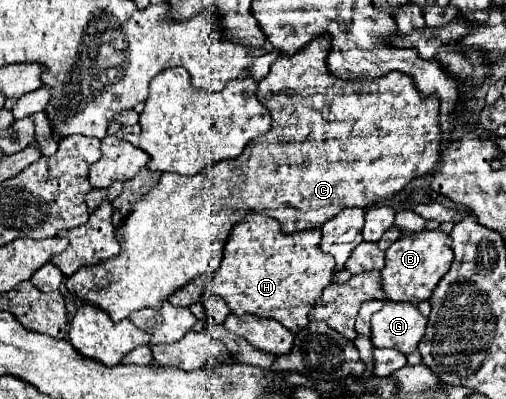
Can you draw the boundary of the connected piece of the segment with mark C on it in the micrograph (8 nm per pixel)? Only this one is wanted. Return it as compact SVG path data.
M319 37L315 39L315 43L309 43L303 51L295 53L295 55L281 55L273 65L271 71L265 79L259 81L257 87L257 99L267 107L267 111L271 111L271 131L267 131L267 135L263 135L263 139L255 139L255 143L249 143L247 149L237 157L237 159L227 159L227 161L219 161L217 165L191 175L191 177L183 177L177 173L163 173L161 181L153 187L151 193L147 193L135 207L133 211L127 215L127 219L123 221L123 225L117 229L117 241L121 245L121 253L109 261L103 261L99 265L93 267L83 267L77 273L73 273L71 277L67 277L65 287L83 303L95 305L99 309L103 309L115 323L129 317L129 313L137 311L137 309L145 309L145 307L155 307L159 309L161 303L173 295L177 289L181 289L183 285L187 285L189 281L193 281L197 275L203 273L213 273L219 269L219 263L223 259L223 245L231 233L231 229L249 213L263 213L267 217L273 217L275 221L279 221L281 231L285 235L297 233L297 231L305 231L305 229L315 229L321 227L323 223L327 223L329 219L333 219L337 213L341 213L347 207L371 207L383 199L389 199L397 193L401 193L405 189L407 183L411 183L417 177L423 177L427 173L431 173L435 169L435 165L439 163L439 155L441 155L441 131L439 131L439 99L435 97L427 97L421 99L413 79L409 75L401 75L399 71L391 71L389 75L383 75L379 79L361 79L361 81L341 81L337 77L333 77L327 71L327 47L329 41L327 37Z

